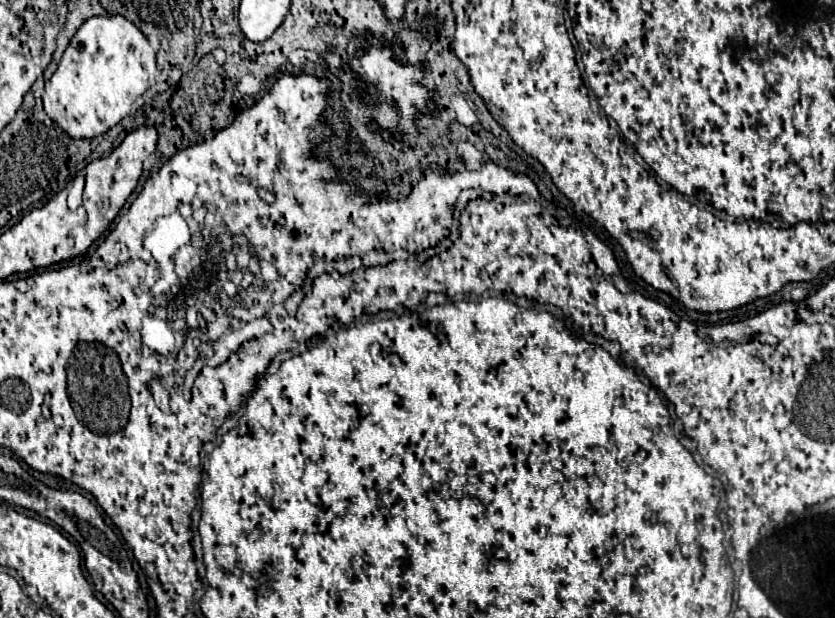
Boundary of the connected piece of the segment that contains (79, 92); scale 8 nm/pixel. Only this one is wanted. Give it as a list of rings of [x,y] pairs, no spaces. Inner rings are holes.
[[[91,16],[71,38],[59,68],[45,84],[43,106],[71,138],[95,138],[131,112],[133,102],[155,84],[155,50],[145,34],[123,16]]]

